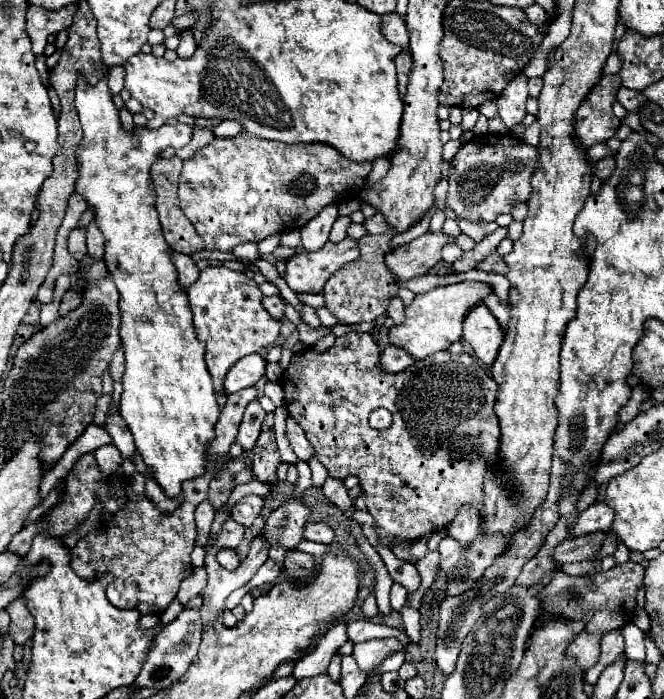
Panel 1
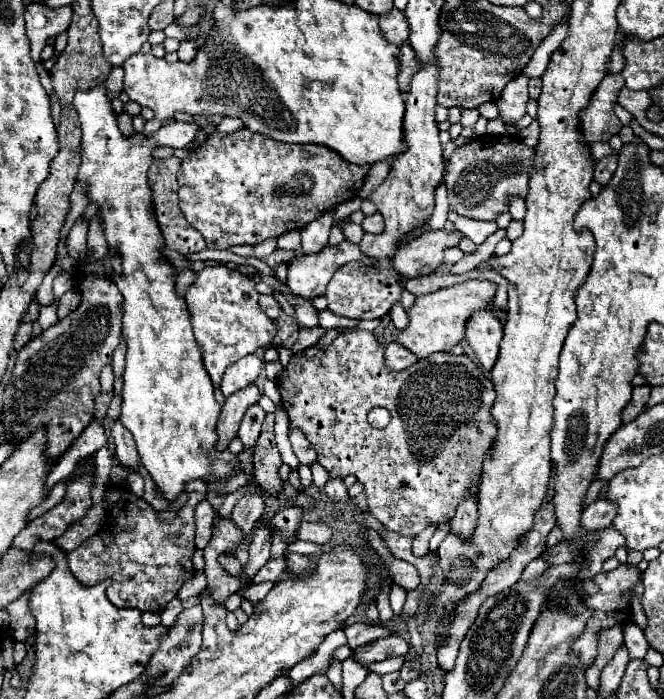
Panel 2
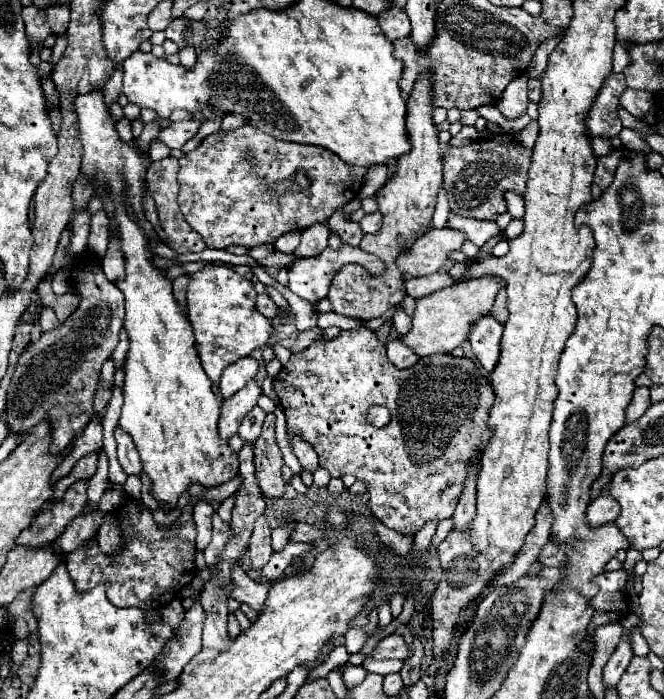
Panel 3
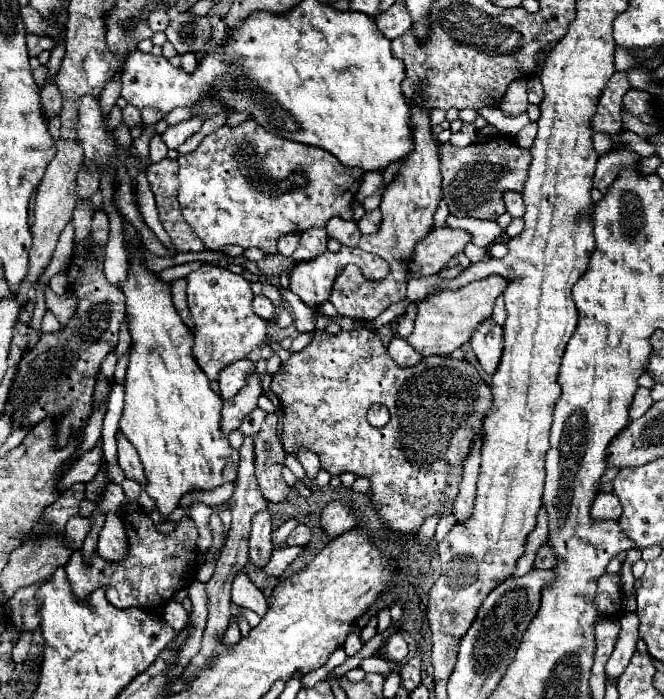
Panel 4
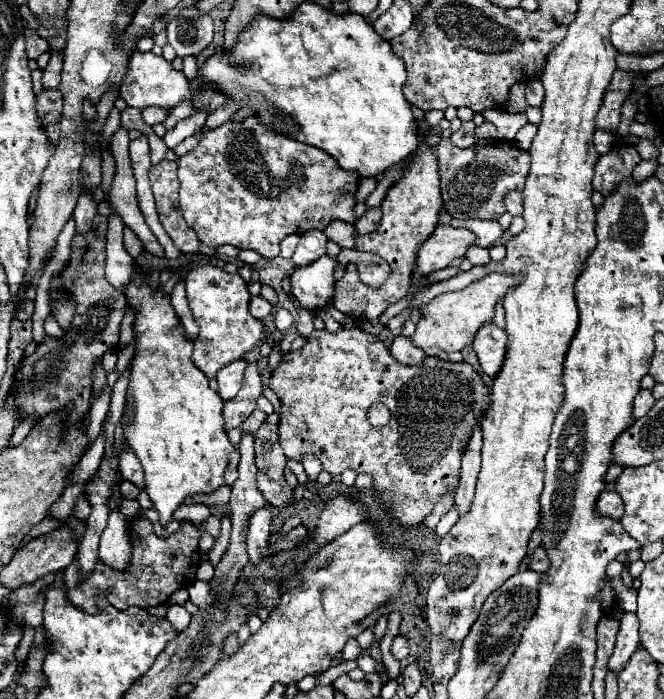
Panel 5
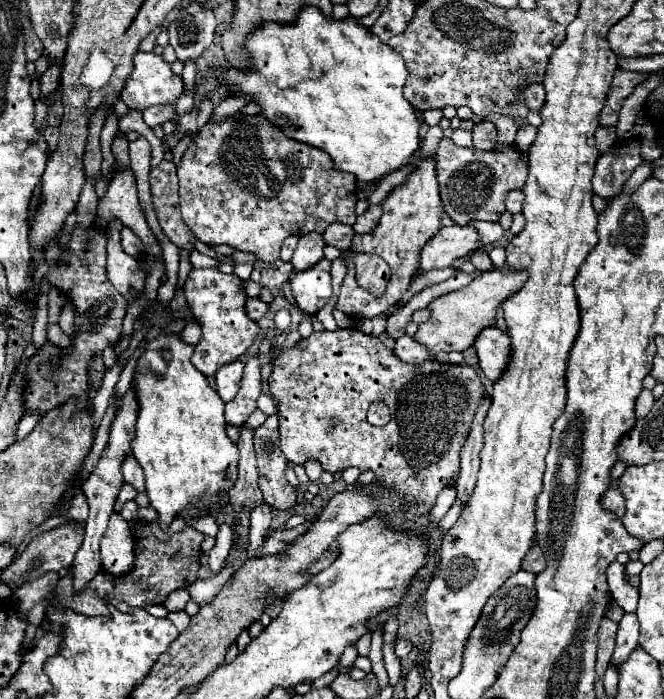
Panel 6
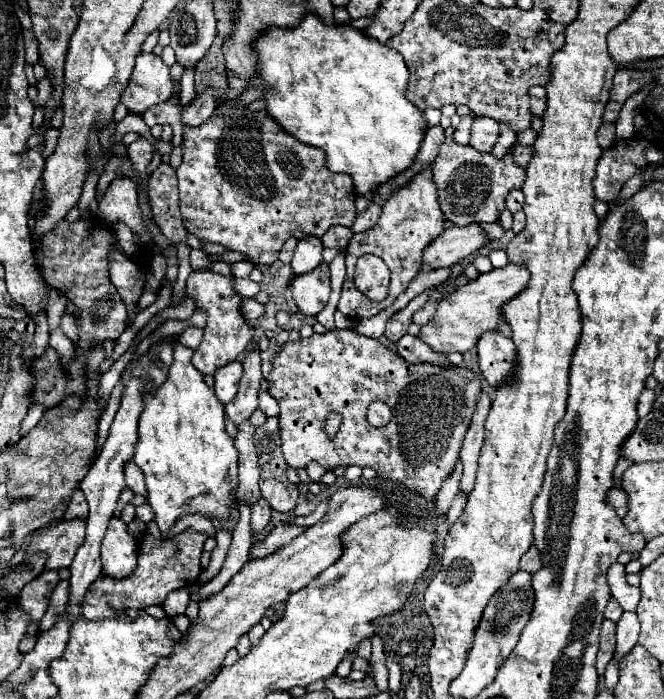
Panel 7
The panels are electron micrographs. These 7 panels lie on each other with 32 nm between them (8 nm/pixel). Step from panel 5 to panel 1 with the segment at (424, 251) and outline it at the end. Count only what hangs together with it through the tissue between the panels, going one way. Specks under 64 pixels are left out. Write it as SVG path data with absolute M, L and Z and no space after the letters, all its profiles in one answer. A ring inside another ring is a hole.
M426 232L424 236L384 254L386 268L398 282L408 282L412 278L424 276L430 268L440 264L442 246L448 242L452 242L452 238L444 236L442 232Z

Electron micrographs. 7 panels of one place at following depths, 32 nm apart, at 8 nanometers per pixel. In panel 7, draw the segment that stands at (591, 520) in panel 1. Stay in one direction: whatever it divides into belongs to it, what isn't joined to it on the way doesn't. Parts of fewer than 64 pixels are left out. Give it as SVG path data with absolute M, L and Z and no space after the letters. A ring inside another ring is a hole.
M612 488L612 490L608 490L608 504L616 510L616 514L618 514L620 518L628 512L626 496L624 496L624 490L620 490L620 488Z

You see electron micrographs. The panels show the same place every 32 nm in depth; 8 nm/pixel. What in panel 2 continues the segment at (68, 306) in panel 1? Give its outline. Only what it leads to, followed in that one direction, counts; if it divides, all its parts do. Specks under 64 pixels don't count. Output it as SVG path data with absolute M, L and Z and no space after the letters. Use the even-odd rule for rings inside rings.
M72 289L64 294L57 303L57 315L58 318L64 318L68 316L68 312L74 311L81 302L81 294Z

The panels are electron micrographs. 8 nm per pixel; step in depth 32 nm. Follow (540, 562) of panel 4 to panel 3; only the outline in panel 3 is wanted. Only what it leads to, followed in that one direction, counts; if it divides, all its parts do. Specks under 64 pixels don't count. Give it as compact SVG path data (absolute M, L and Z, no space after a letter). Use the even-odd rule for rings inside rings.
M550 542L548 546L542 548L538 560L540 560L544 566L560 566L560 564L568 562L568 556L566 556L566 552L562 550L562 546Z

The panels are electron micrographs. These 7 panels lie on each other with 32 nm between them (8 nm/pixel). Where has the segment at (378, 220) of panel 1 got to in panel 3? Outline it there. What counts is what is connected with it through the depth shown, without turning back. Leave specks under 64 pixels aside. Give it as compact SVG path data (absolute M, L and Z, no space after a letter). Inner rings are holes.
M374 212L374 214L364 216L362 222L360 222L360 228L362 228L366 234L376 234L376 232L380 232L380 228L382 228L382 214L380 214L380 212Z

